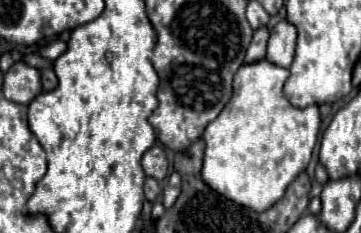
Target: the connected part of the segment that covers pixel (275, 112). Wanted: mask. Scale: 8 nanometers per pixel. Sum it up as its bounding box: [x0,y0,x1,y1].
[201,61,319,213]

